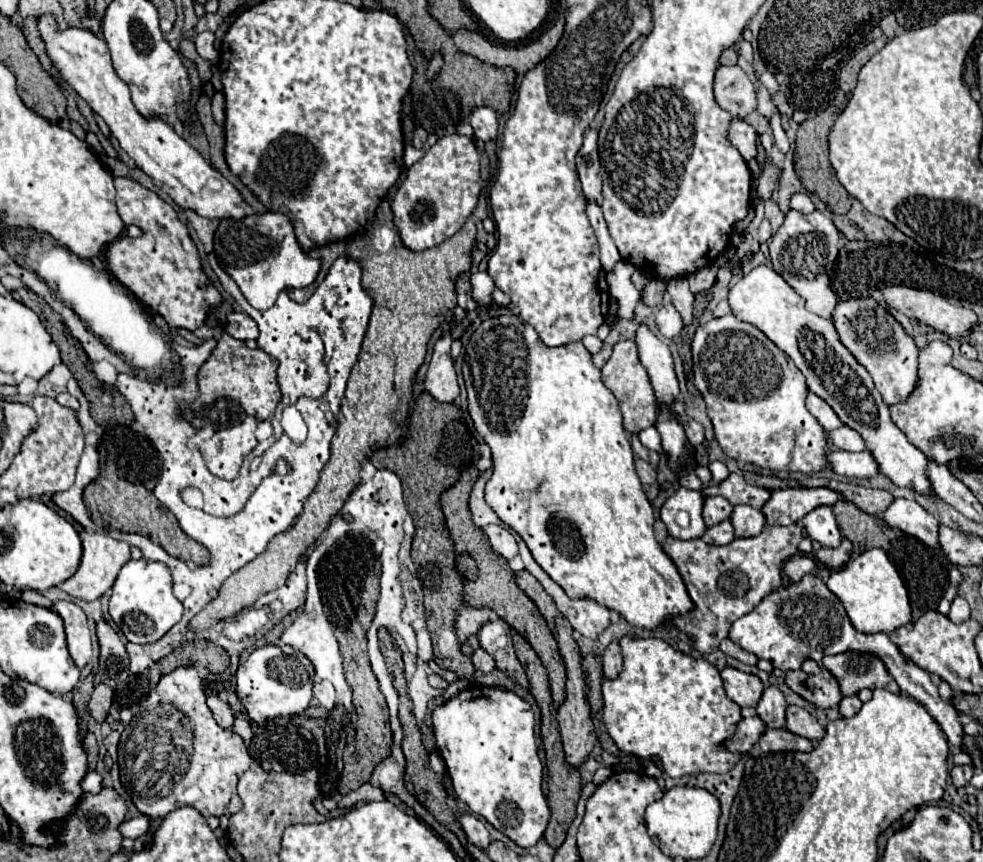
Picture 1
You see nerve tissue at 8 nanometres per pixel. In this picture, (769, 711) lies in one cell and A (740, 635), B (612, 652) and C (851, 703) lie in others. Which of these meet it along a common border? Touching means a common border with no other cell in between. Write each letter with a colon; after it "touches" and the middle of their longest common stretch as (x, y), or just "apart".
A: apart
B: apart
C: apart

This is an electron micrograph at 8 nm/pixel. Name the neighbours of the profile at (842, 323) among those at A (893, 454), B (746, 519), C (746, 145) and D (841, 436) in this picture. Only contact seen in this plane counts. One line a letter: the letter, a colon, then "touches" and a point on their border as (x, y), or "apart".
A: touches (858, 362)
B: apart
C: apart
D: apart

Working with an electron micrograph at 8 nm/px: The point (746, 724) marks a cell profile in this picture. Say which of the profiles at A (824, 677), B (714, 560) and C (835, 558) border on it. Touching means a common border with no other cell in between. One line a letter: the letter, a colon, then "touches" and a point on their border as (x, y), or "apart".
A: apart
B: apart
C: apart

